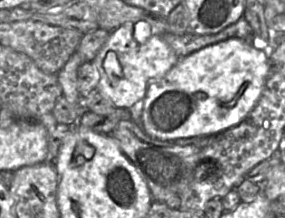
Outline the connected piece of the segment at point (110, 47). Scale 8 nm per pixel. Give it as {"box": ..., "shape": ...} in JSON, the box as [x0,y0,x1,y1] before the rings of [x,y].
{"box":[91,23,180,108],"shape":[[[125,23],[111,31],[103,47],[91,62],[98,72],[96,90],[117,108],[137,108],[149,85],[161,79],[180,58],[146,23]]]}

